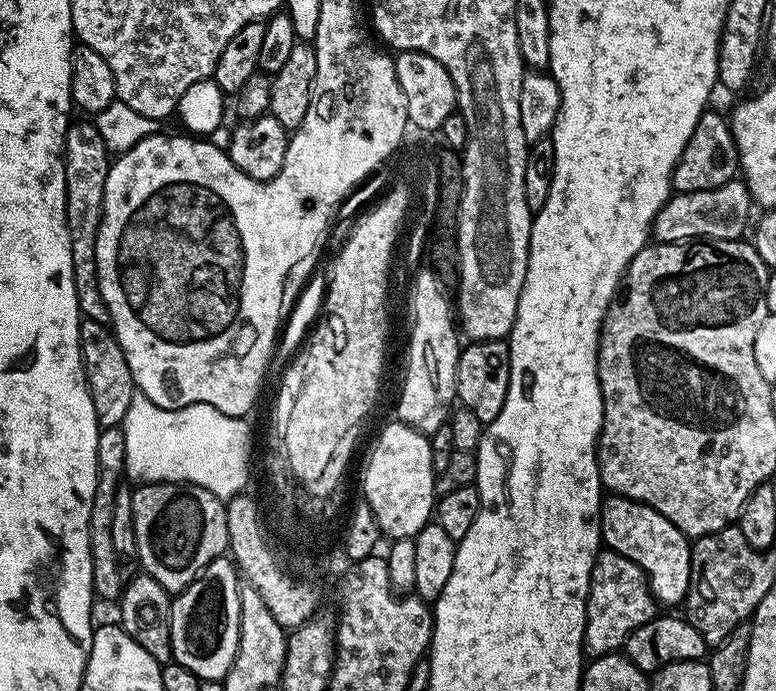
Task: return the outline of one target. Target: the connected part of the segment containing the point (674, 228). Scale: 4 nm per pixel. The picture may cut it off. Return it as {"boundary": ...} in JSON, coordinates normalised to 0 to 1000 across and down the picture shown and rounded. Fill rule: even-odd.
{"boundary":[[[950,258],[936,263],[936,269],[925,269],[920,275],[894,275],[893,278],[871,278],[862,284],[861,291],[853,298],[853,304],[848,304],[848,310],[843,315],[840,323],[839,340],[844,343],[852,353],[875,353],[878,350],[885,350],[888,347],[952,347],[960,340],[959,334],[965,334],[966,318],[964,324],[964,311],[968,310],[969,301],[972,302],[972,291],[966,279],[964,278],[963,269],[959,268],[957,259]]]}

